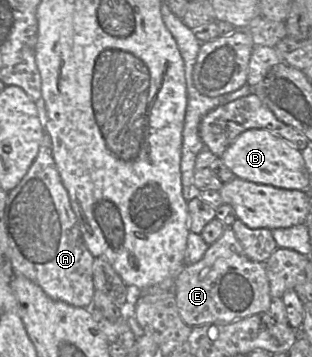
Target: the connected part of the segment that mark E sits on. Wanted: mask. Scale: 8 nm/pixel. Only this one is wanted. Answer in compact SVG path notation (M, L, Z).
M227 227L196 263L184 266L175 282L176 305L188 326L227 324L270 309L272 297L264 262L248 259L234 231Z

